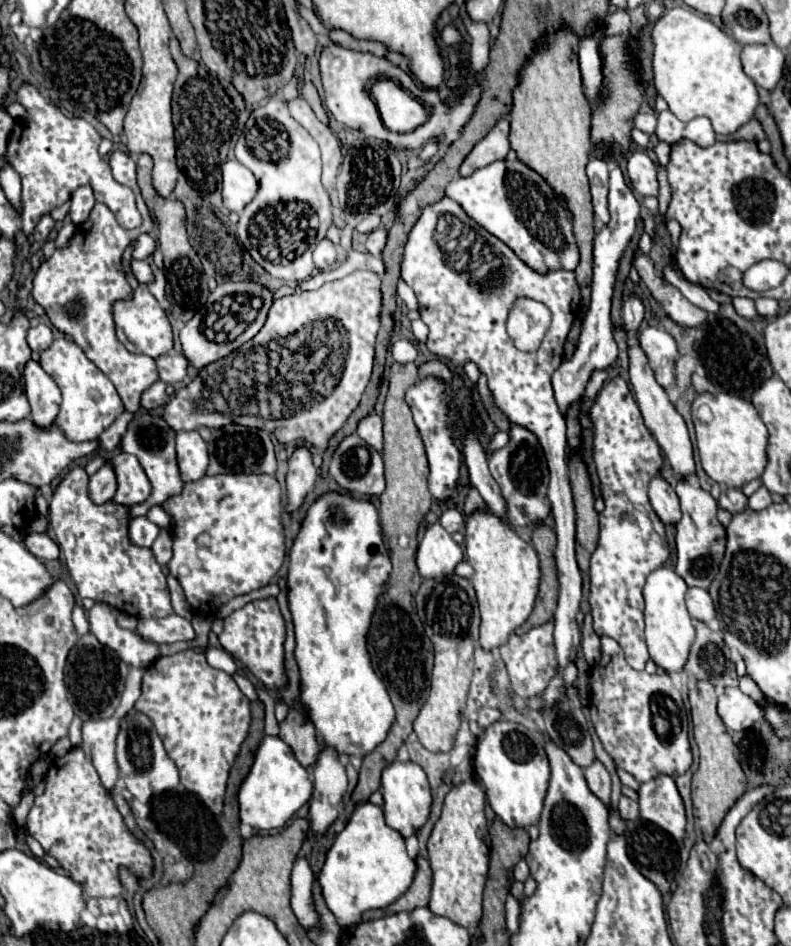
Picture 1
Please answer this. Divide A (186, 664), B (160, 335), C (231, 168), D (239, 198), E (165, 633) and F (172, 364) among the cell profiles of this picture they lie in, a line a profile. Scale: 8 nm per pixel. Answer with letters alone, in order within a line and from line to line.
A
B
C D
E
F

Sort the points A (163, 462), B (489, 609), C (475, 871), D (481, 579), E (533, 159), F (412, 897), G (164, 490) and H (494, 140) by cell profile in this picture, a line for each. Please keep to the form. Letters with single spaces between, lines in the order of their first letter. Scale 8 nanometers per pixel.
A G
B D
C
E
F
H

